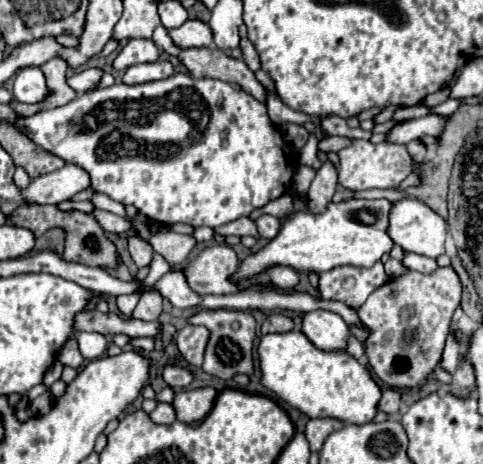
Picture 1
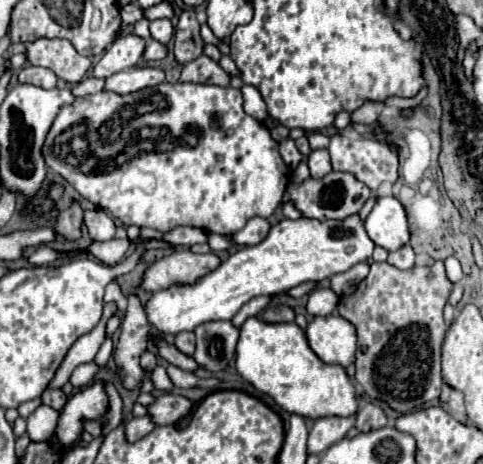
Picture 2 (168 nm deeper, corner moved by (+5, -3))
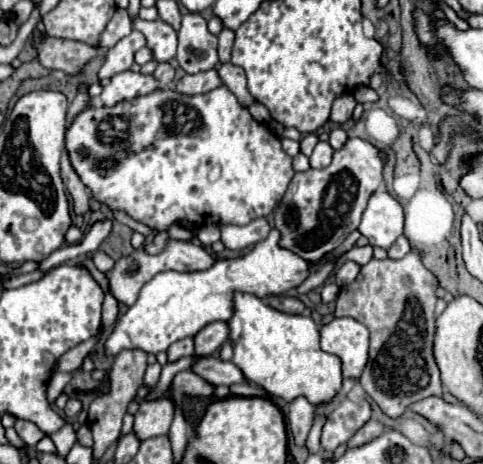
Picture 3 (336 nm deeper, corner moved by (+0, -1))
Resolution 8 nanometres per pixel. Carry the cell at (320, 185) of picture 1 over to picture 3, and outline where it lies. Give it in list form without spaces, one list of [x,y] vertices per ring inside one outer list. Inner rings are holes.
[[[320,141],[320,143],[314,147],[314,153],[310,155],[310,167],[314,167],[314,169],[328,167],[330,161],[332,161],[332,153],[334,153],[334,149],[332,149],[328,143]]]

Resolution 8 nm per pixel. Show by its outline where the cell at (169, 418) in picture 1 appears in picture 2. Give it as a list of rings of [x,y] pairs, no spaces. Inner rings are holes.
[[[143,415],[143,417],[133,417],[127,425],[125,425],[125,433],[127,433],[127,441],[137,441],[139,437],[145,437],[147,433],[151,433],[155,429],[155,423],[151,423],[151,415]]]

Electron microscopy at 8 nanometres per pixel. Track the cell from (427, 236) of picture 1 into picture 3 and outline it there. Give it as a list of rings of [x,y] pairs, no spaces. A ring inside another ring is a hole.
[[[376,191],[362,213],[358,231],[370,241],[372,247],[390,249],[390,245],[402,235],[402,227],[402,205],[392,195]]]

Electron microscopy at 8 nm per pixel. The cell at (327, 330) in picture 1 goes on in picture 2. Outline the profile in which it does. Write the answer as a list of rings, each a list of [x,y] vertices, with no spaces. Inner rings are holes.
[[[339,315],[315,317],[305,329],[309,347],[325,363],[347,367],[355,361],[355,327]]]

